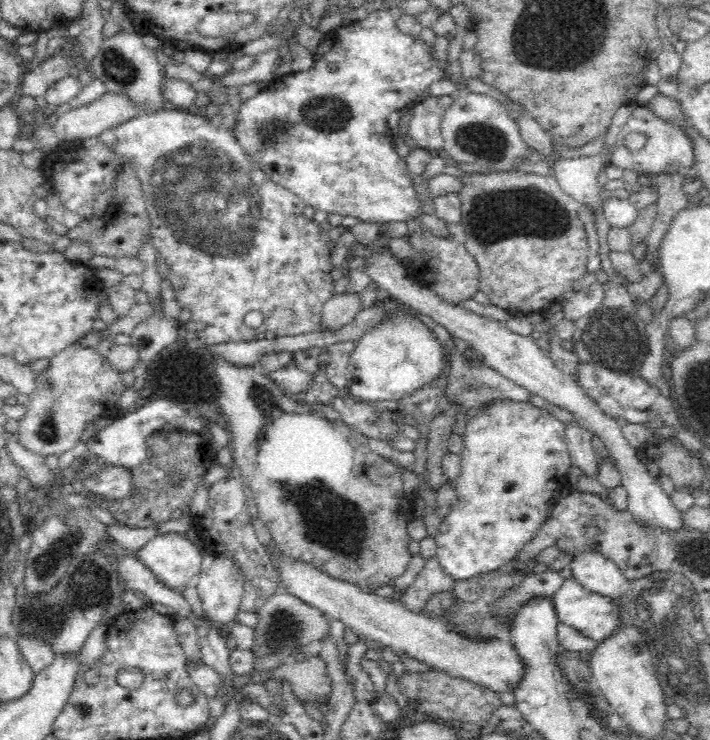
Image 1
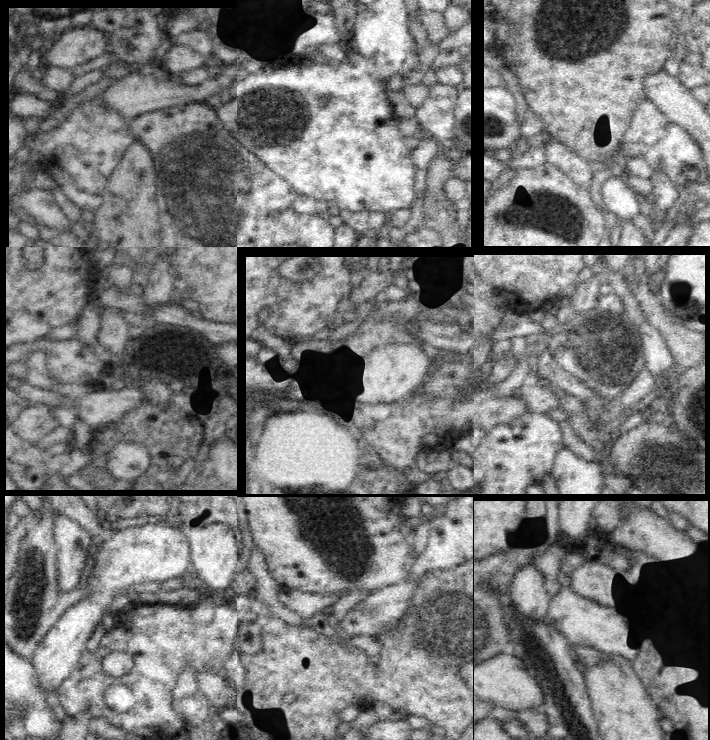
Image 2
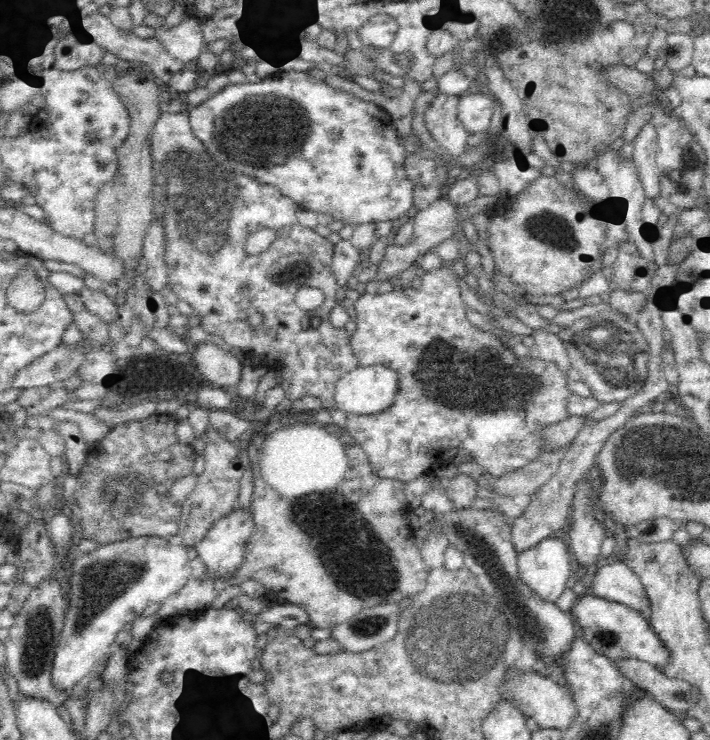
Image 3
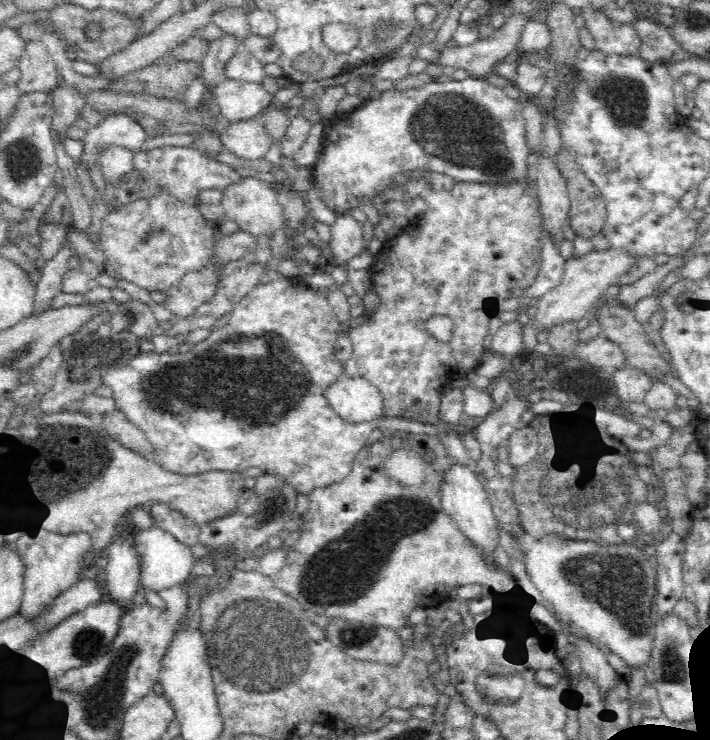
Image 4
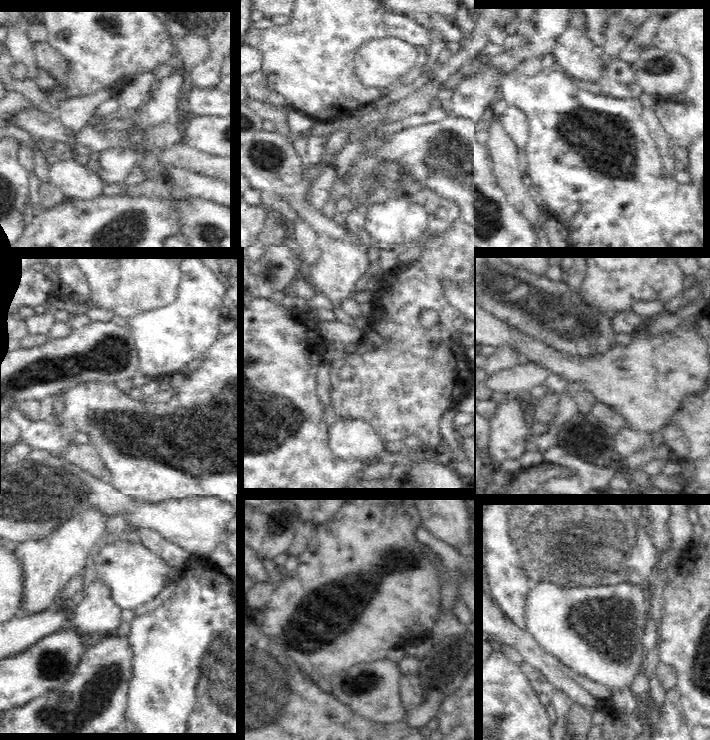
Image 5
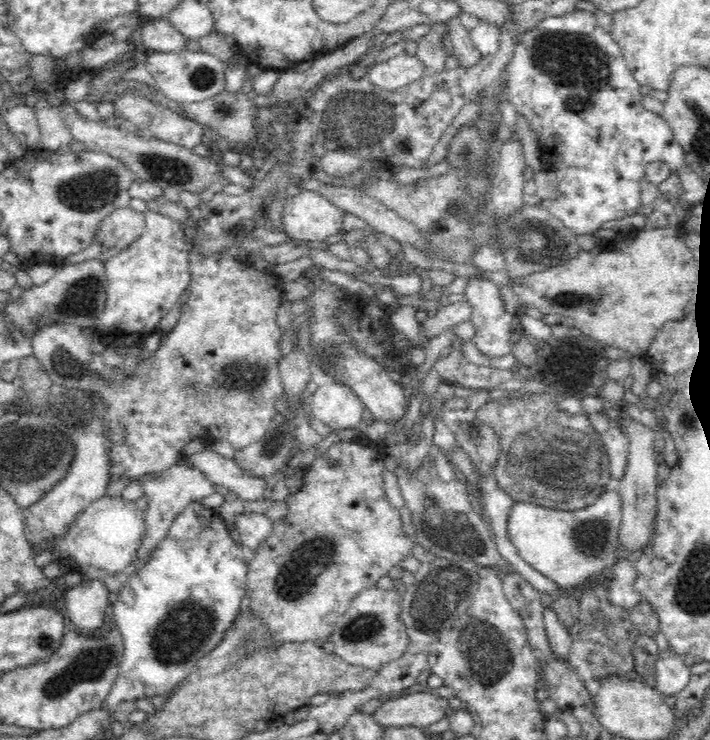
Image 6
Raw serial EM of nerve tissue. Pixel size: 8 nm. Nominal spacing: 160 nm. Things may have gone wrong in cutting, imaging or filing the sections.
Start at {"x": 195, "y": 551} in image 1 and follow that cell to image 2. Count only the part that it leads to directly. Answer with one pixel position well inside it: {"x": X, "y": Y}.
{"x": 154, "y": 553}

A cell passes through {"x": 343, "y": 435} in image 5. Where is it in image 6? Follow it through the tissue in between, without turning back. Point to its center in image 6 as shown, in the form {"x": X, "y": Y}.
{"x": 334, "y": 405}

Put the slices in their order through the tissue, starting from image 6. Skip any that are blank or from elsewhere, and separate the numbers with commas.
6, 5, 4, 3, 2, 1

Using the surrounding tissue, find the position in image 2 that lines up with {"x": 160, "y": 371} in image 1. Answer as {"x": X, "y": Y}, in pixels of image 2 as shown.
{"x": 162, "y": 349}

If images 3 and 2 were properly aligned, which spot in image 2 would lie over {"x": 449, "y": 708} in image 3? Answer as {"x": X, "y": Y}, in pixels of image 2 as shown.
{"x": 434, "y": 702}

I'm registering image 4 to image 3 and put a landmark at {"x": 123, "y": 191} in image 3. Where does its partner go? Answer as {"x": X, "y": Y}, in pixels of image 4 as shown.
{"x": 586, "y": 191}

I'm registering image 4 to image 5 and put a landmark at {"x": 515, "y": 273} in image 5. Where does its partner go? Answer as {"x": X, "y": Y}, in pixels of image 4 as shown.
{"x": 528, "y": 228}

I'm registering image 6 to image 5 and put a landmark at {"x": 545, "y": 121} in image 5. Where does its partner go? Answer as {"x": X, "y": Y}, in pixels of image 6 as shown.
{"x": 512, "y": 45}

